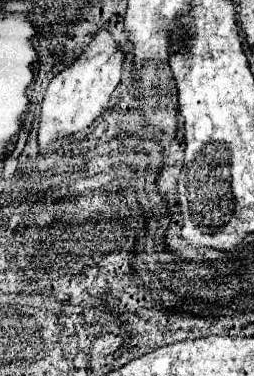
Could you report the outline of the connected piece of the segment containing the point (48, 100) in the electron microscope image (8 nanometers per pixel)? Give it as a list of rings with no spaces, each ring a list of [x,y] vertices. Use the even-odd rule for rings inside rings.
[[[99,28],[93,40],[85,46],[83,54],[63,72],[59,72],[47,86],[45,98],[41,102],[41,122],[39,122],[39,148],[47,148],[59,138],[71,136],[77,130],[85,130],[93,120],[107,108],[111,92],[121,80],[121,66],[125,54],[119,50],[117,42],[107,28]]]

